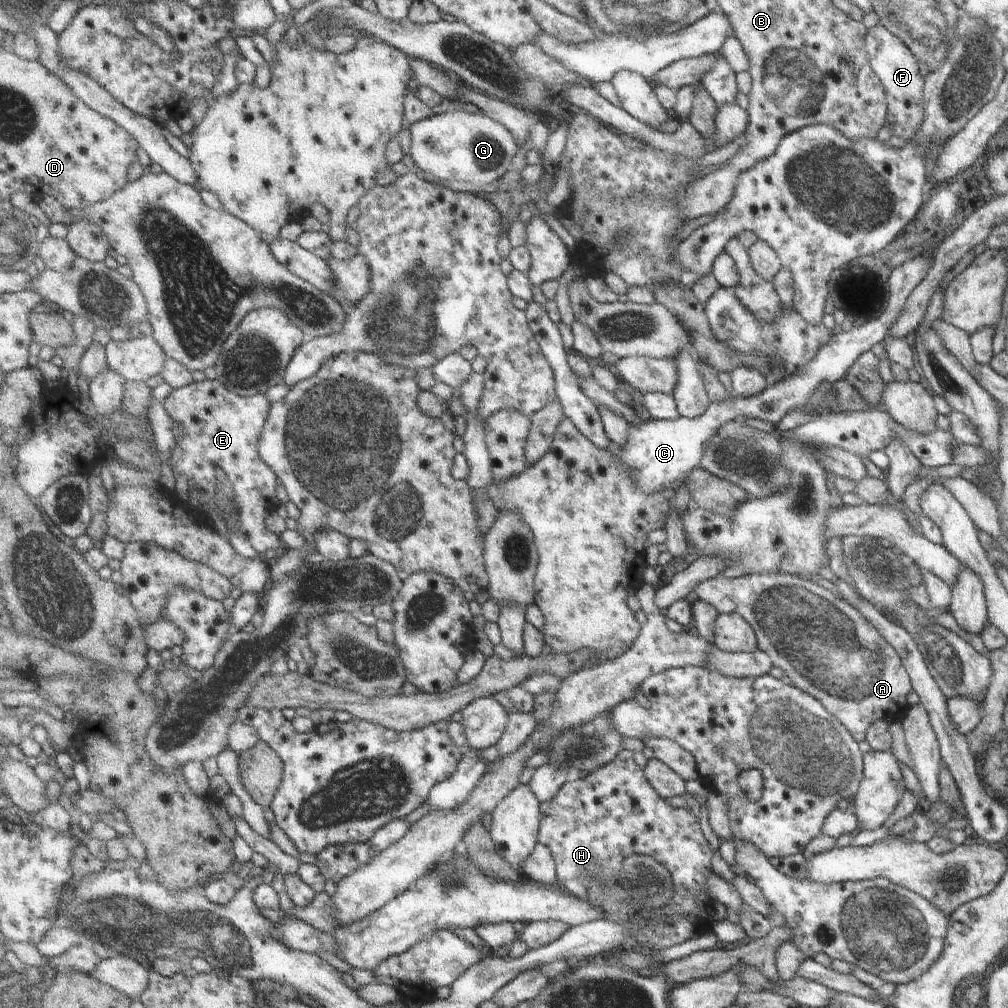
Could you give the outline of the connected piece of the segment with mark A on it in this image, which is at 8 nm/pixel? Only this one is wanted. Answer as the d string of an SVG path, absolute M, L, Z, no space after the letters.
M763 572L732 579L718 575L703 580L695 588L694 599L713 606L717 615L738 613L753 629L757 650L765 652L772 666L783 672L784 681L815 698L843 724L855 742L864 739L865 731L875 720L893 722L905 718L910 707L906 696L911 691L911 684L899 656L855 608L829 590L789 574Z

